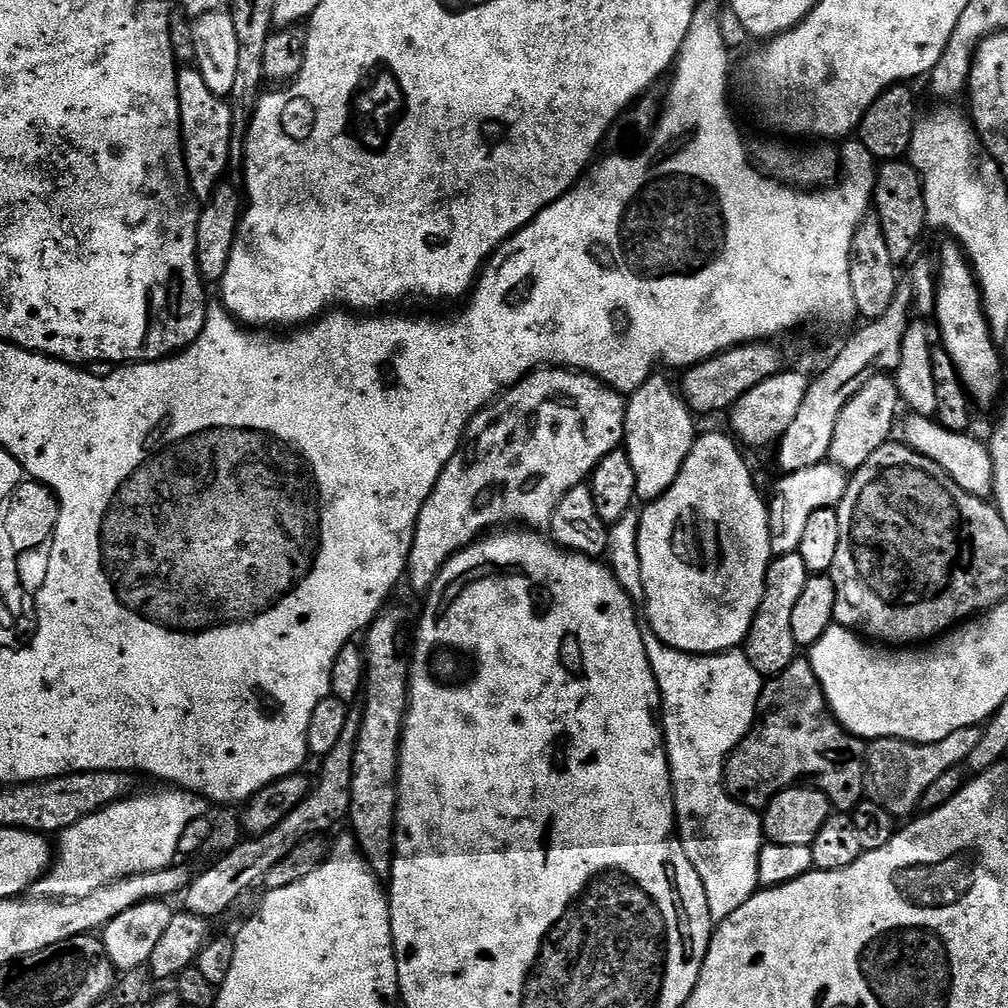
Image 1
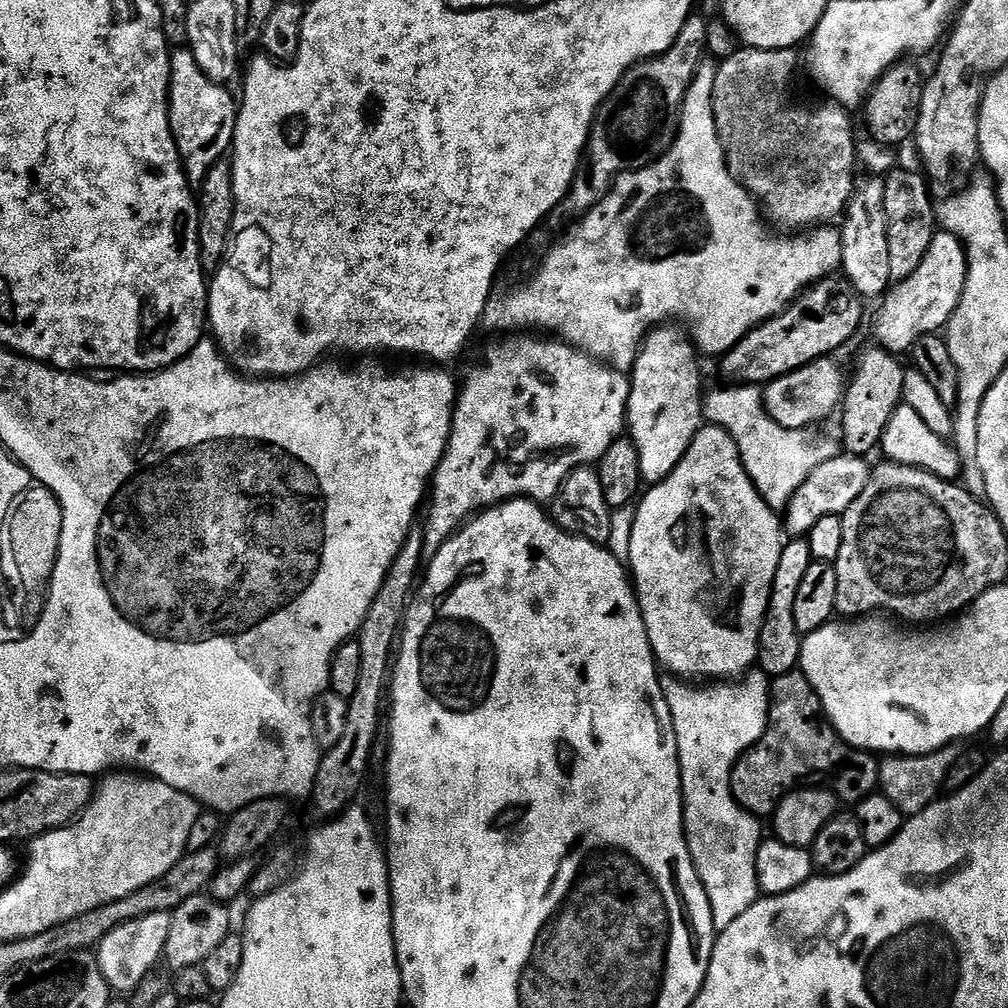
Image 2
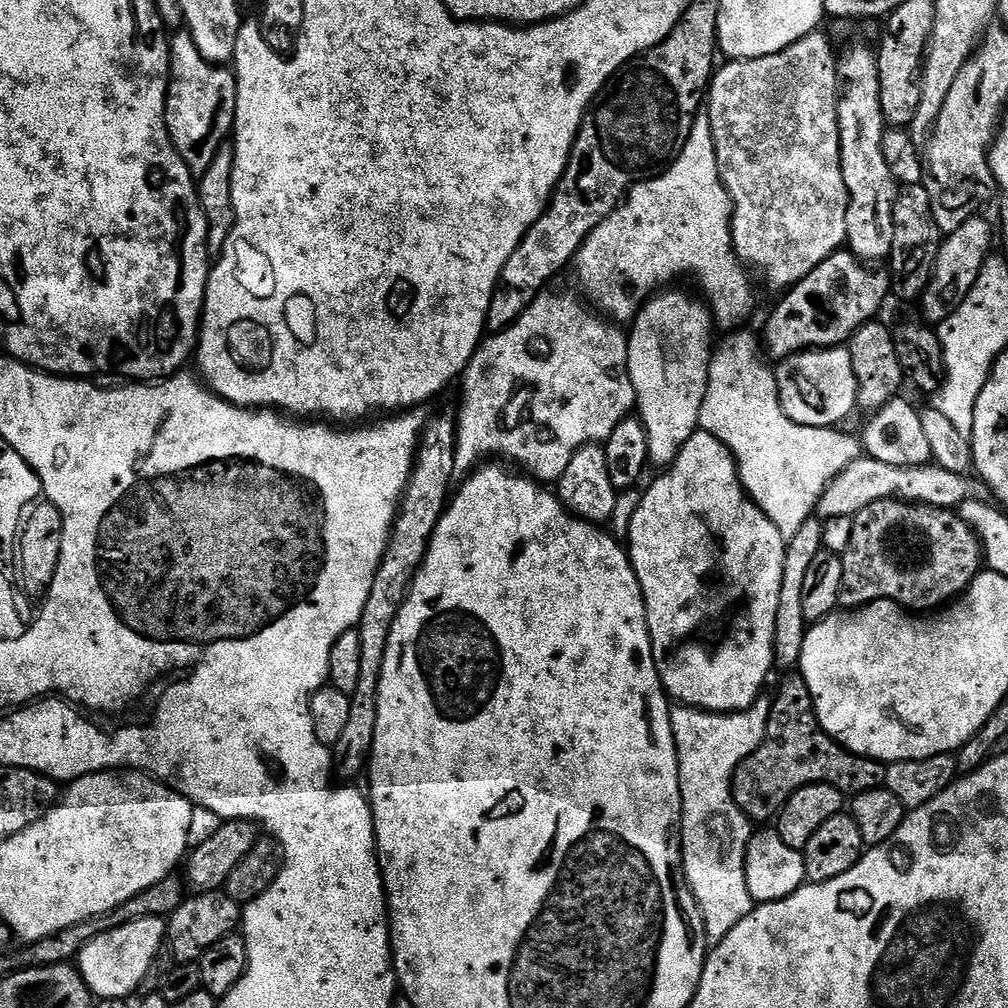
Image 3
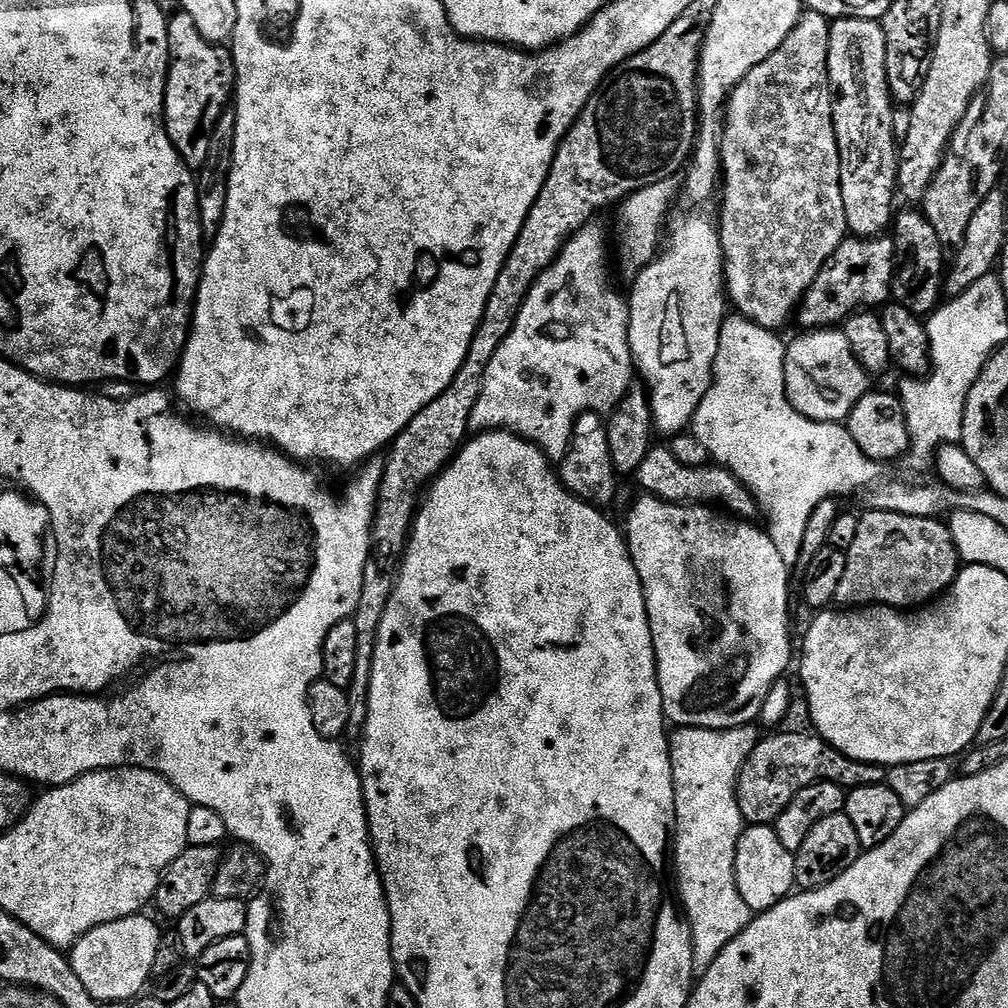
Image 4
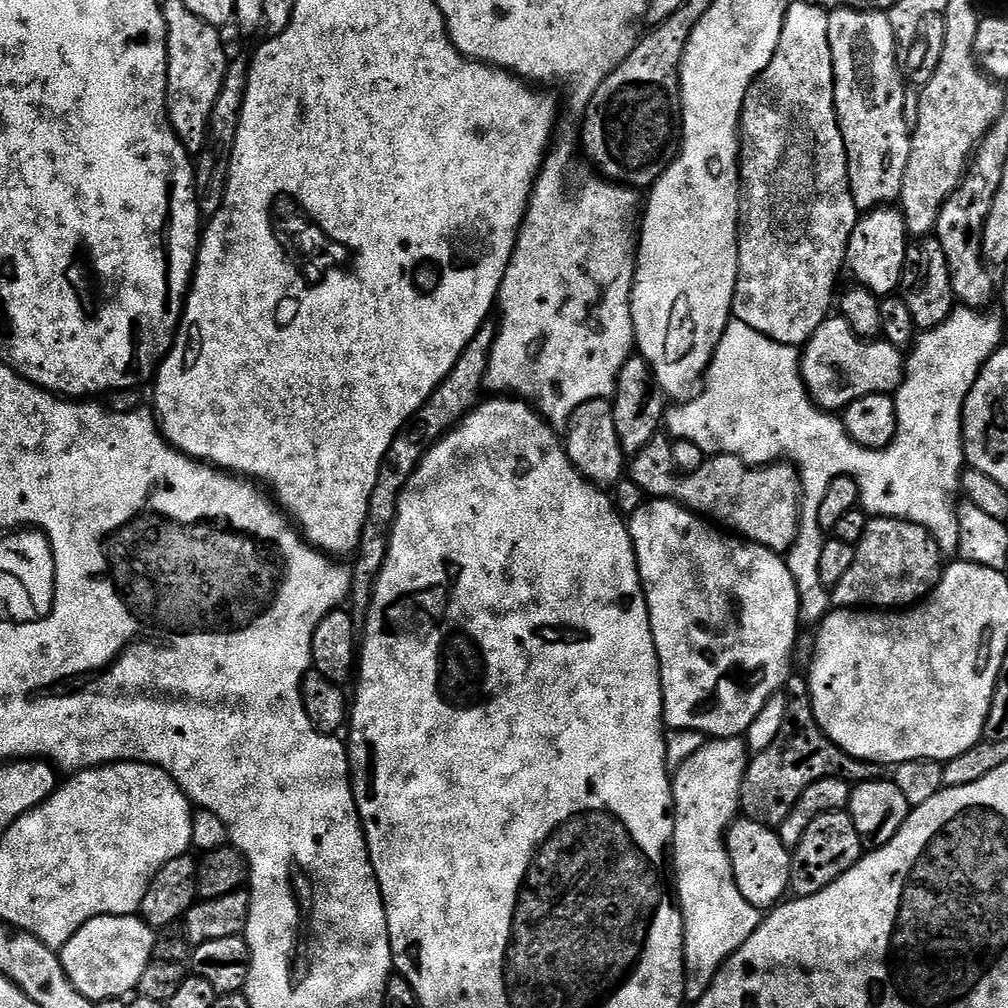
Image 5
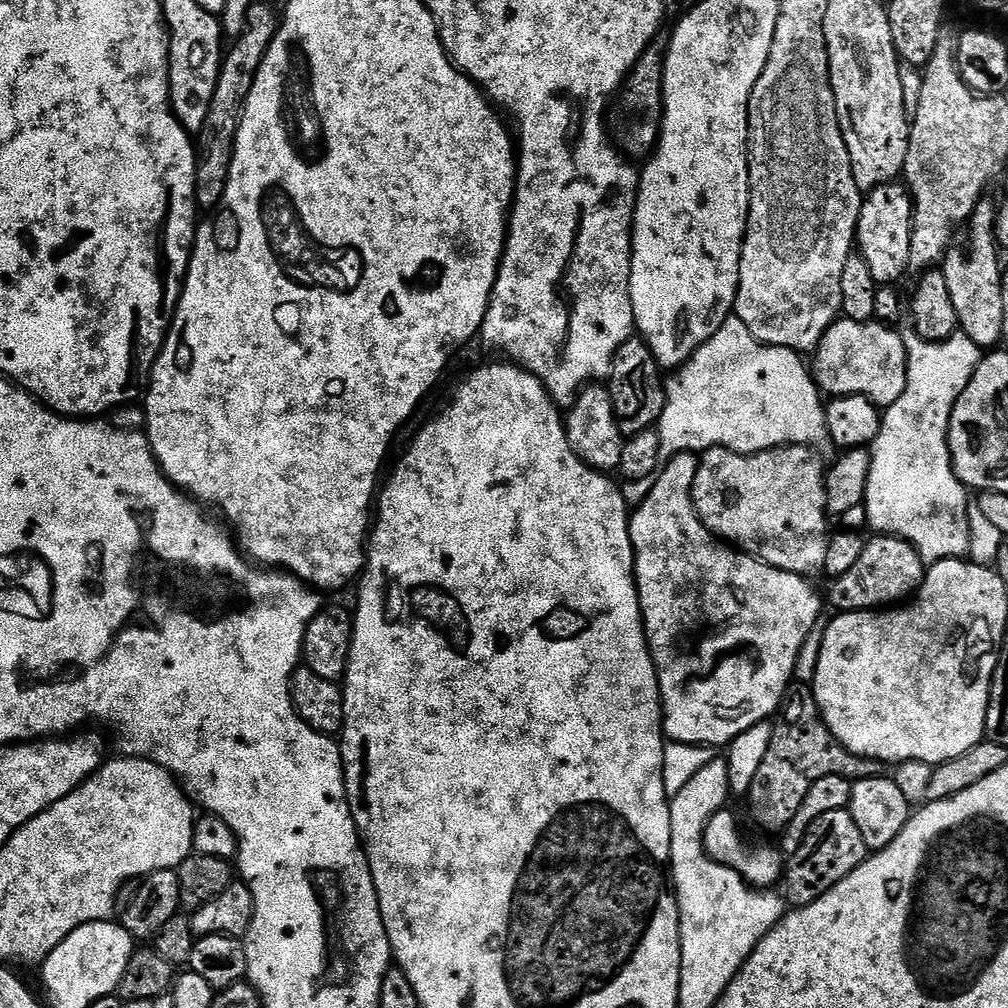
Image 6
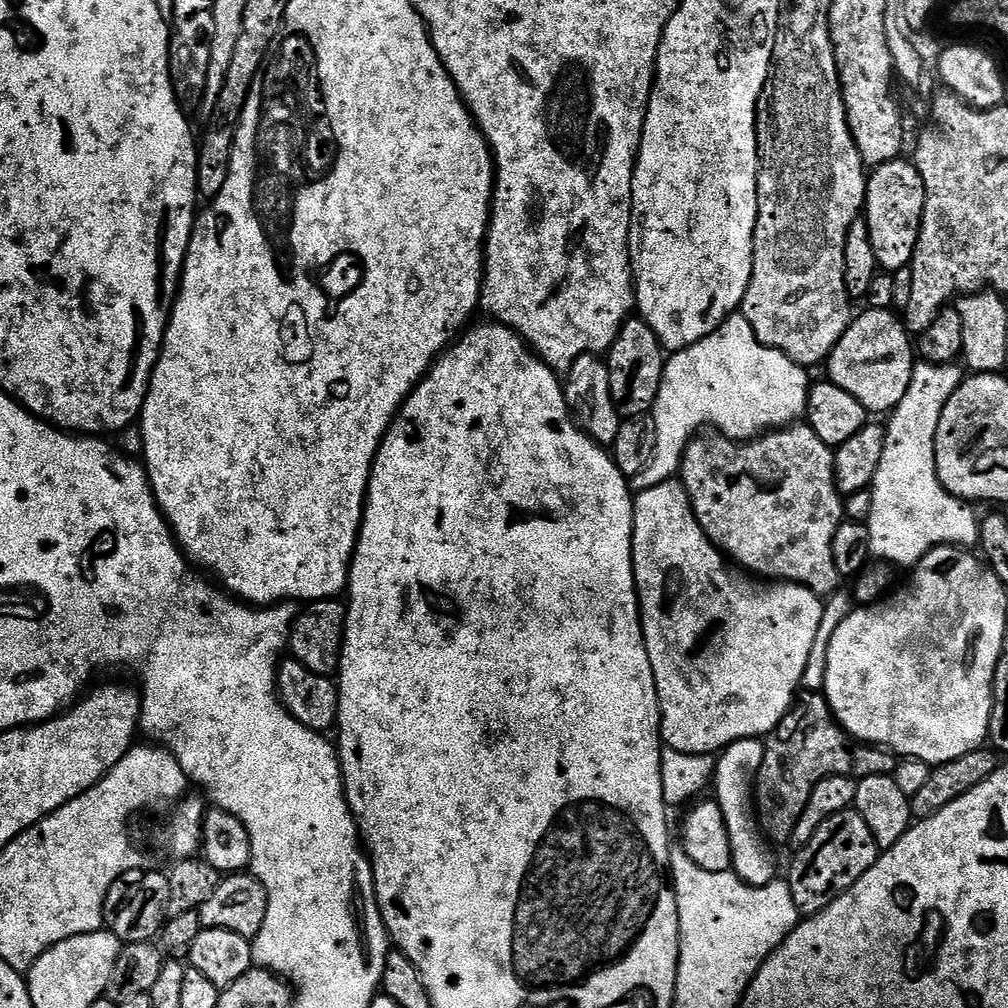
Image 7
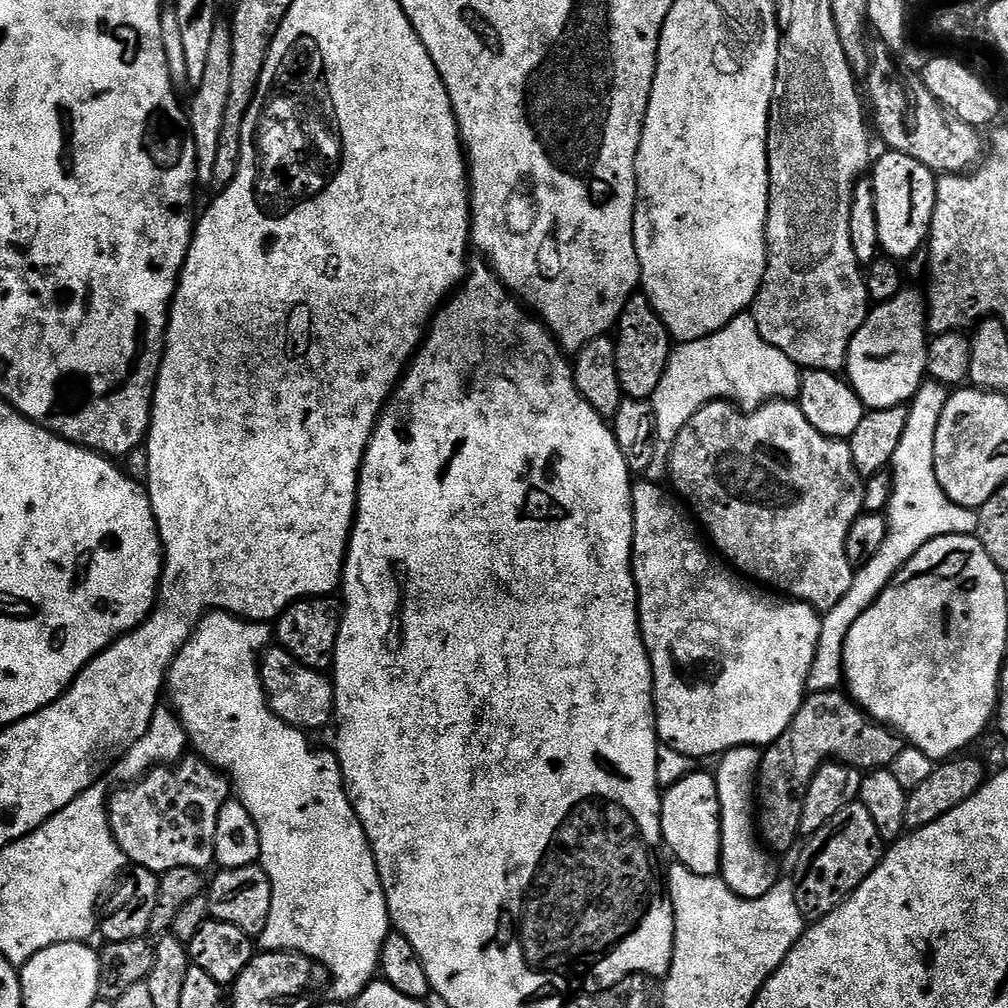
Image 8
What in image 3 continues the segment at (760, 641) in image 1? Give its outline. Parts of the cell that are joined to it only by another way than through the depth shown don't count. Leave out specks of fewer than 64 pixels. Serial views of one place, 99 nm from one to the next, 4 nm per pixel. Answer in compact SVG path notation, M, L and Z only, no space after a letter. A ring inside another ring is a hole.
M819 519L807 520L787 541L782 570L782 594L778 598L778 618L774 622L774 664L777 669L792 670L802 658L802 646L810 627L810 621L802 614L802 585L806 583L806 570L810 570L815 556L824 547L824 525Z

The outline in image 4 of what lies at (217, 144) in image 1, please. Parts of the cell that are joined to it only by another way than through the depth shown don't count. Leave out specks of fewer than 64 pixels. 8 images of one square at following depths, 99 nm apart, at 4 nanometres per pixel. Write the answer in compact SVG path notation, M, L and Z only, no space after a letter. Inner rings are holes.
M182 10L168 16L168 81L164 91L164 129L185 166L193 170L204 167L206 154L210 154L210 142L214 138L214 130L222 118L222 114L230 106L236 86L236 67L232 61L232 53L227 47L212 44L202 34L198 34L198 26L190 14Z

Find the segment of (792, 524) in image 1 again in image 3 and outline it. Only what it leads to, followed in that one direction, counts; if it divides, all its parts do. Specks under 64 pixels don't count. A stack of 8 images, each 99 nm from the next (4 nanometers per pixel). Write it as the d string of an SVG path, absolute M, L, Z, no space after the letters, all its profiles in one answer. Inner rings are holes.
M871 458L853 459L852 465L846 470L842 470L842 474L838 474L838 478L834 478L830 482L828 489L820 495L820 503L818 512L821 517L830 516L850 516L853 517L866 506L870 506L879 500L890 500L899 498L914 504L928 504L932 508L951 508L959 509L962 502L967 500L982 500L985 502L993 499L991 488L979 478L969 478L962 474L950 474L950 470L942 470L934 462L922 465L920 468L899 468L898 466L886 466L886 462L878 462Z

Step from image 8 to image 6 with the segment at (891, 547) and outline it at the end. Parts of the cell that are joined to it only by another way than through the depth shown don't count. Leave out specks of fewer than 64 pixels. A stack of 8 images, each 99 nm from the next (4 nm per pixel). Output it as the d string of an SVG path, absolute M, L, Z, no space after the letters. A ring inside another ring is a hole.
M911 330L905 331L903 338L908 355L906 390L898 402L887 405L880 422L880 432L870 445L872 465L863 506L868 512L868 528L873 533L901 536L916 547L925 565L931 566L939 560L955 560L968 555L970 492L952 469L948 427L950 414L962 390L966 390L966 386L970 386L970 378L974 378L974 370L982 359L982 350L959 330L949 340L937 344L926 342L926 338Z

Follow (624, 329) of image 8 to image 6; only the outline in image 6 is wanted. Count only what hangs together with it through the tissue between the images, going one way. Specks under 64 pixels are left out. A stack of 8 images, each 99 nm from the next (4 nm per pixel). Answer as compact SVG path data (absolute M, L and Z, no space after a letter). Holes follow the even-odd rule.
M633 338L622 342L616 351L616 359L612 361L612 374L606 381L608 393L612 395L614 414L618 422L618 430L624 437L642 434L642 430L656 428L664 409L665 381L660 380L662 369L656 363L650 346L642 338Z

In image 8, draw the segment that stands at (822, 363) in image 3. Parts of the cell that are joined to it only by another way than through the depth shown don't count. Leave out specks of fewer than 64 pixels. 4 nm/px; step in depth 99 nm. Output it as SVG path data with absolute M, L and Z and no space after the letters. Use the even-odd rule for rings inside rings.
M901 290L894 299L875 305L854 334L848 347L846 379L865 409L899 408L925 383L927 353L925 297Z

